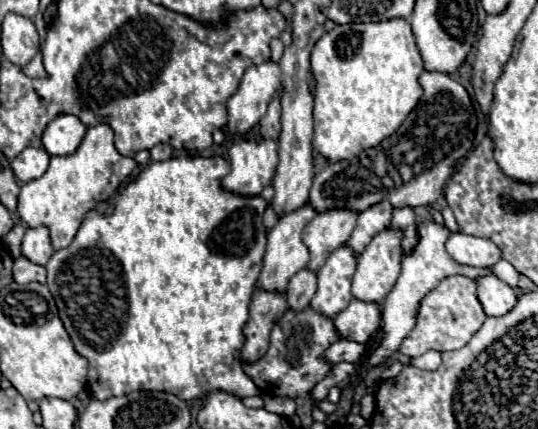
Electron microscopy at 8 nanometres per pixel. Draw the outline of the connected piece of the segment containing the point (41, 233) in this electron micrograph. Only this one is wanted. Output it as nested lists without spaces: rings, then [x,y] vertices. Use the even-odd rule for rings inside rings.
[[[27,228],[23,236],[23,246],[21,252],[25,258],[31,262],[37,262],[39,266],[45,266],[53,254],[51,242],[49,242],[49,232],[47,228]]]

